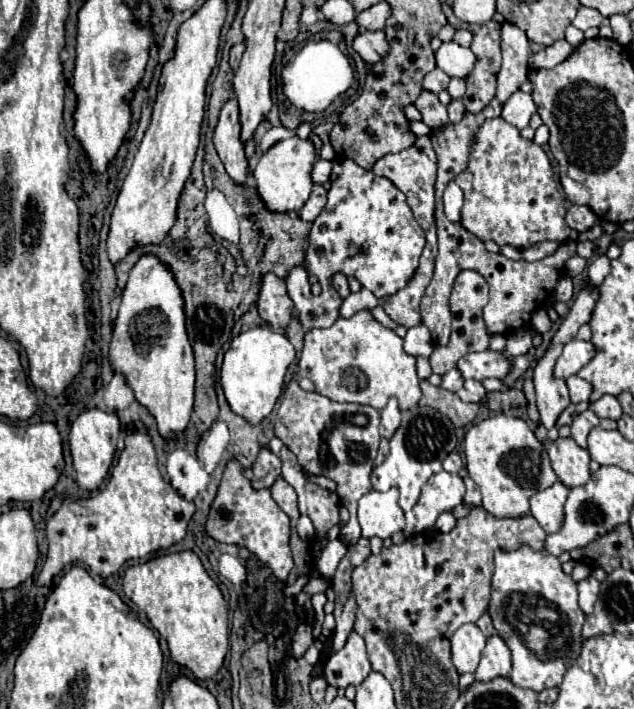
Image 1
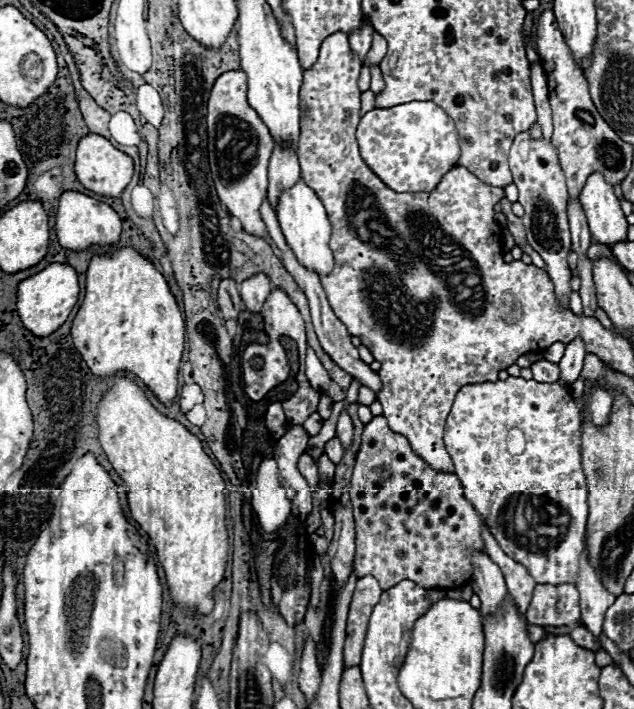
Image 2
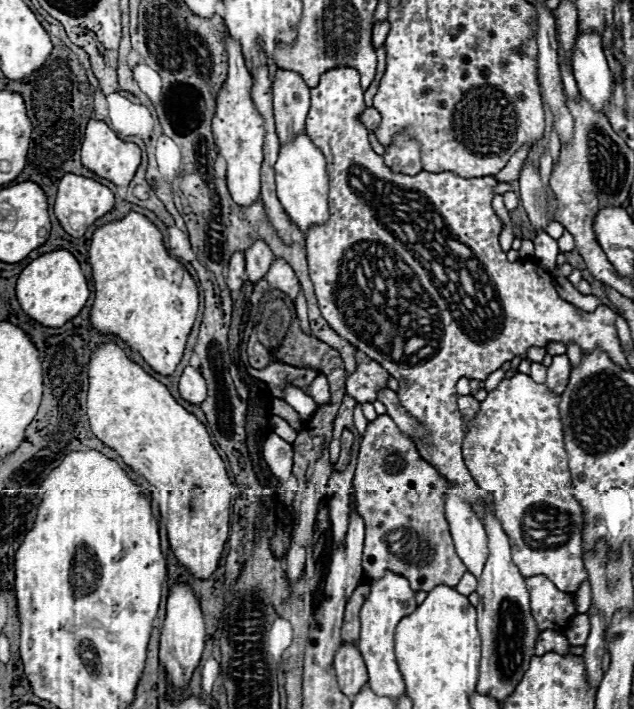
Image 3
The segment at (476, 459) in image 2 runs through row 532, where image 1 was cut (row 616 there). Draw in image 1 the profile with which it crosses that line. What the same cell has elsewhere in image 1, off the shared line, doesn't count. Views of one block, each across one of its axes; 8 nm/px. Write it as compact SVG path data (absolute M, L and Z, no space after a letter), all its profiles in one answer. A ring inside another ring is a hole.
M522 546L516 552L496 550L496 572L492 576L492 598L488 612L494 620L498 636L508 644L512 652L510 680L516 686L532 688L534 692L560 686L564 672L580 656L584 624L584 612L578 608L577 583L562 572L560 560L546 550L534 552L528 546Z

